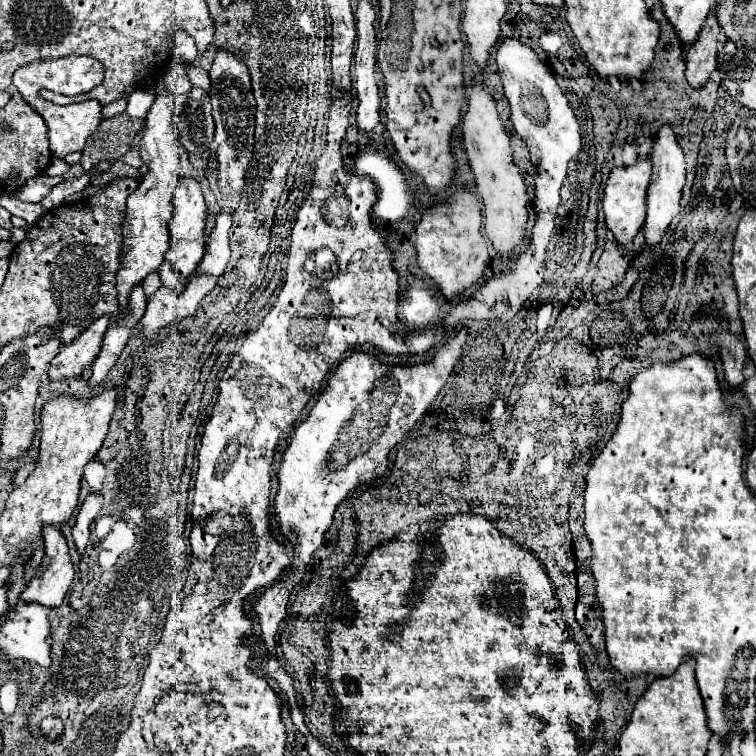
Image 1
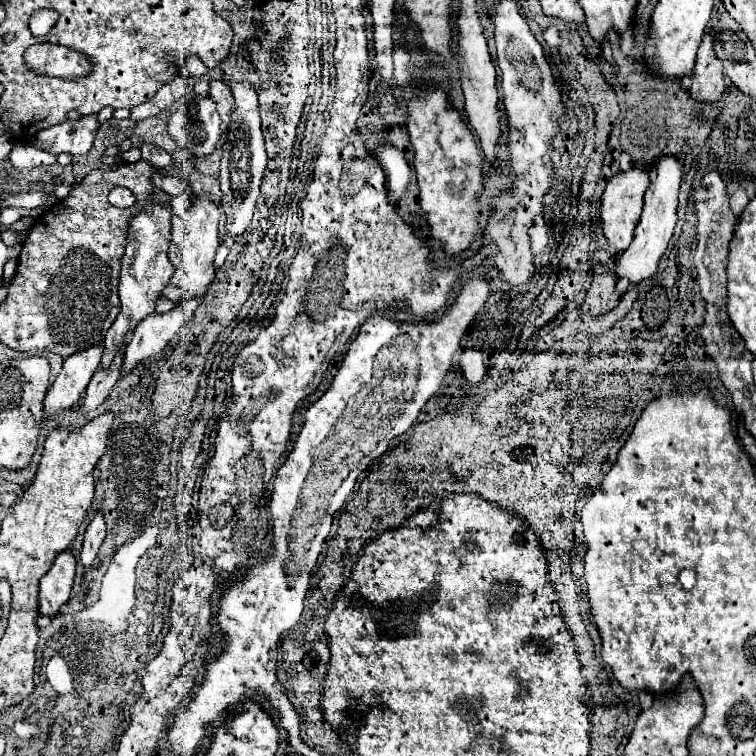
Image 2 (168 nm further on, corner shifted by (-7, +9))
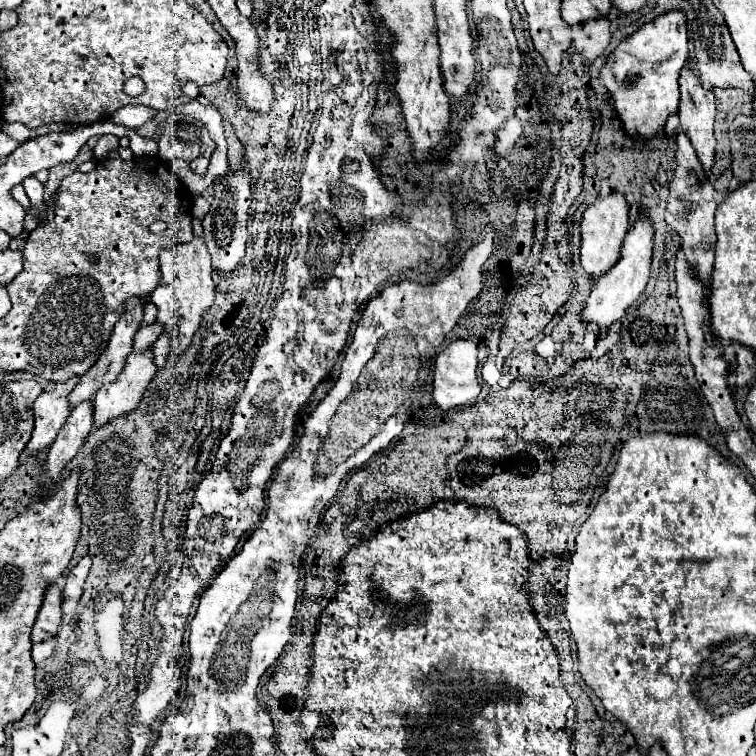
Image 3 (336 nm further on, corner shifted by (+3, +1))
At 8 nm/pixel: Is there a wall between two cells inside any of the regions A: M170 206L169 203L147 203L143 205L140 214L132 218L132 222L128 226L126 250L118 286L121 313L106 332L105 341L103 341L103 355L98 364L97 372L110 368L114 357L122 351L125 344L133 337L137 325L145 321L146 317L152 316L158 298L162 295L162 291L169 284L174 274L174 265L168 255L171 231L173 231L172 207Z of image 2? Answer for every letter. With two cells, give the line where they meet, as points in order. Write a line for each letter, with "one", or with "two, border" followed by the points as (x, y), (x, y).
A: one

